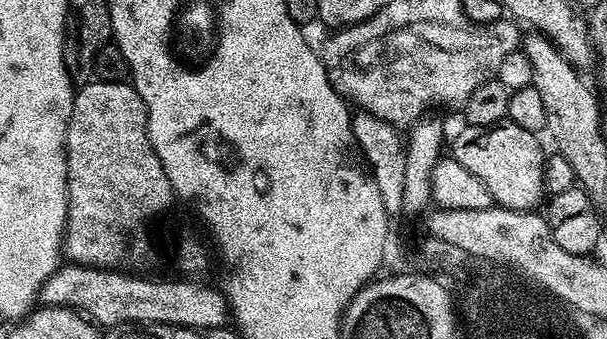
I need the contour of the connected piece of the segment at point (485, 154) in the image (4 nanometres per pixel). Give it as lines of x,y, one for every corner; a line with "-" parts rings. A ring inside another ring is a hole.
507,118
488,128
471,124
462,129
462,132
453,140
452,159
457,160
459,166
467,166
467,170
471,170
471,174
475,174
475,178
479,178
479,182
483,182
487,190
491,190
494,201
500,207
532,209
536,205
533,203
539,198
542,199
543,196
541,182
546,153
541,152
541,144
537,141
540,139
534,133
523,130
523,126
515,126

